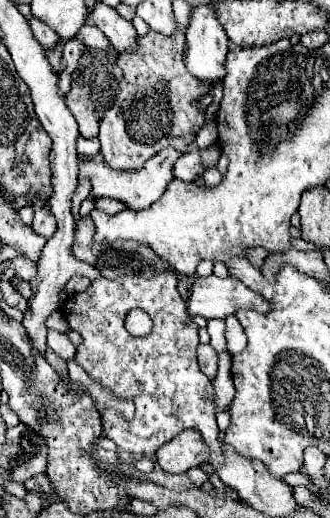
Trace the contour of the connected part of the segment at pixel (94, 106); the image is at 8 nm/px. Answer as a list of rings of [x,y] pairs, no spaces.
[[[91,52],[81,56],[79,66],[77,66],[77,70],[71,76],[75,76],[75,78],[71,80],[71,90],[65,96],[67,108],[71,110],[71,114],[75,114],[75,120],[79,124],[81,136],[83,138],[93,138],[99,132],[99,122],[101,122],[105,110],[111,108],[111,104],[115,102],[117,84],[115,84],[115,80],[111,80],[113,76],[107,74],[107,68],[103,64],[99,64],[99,60]]]

